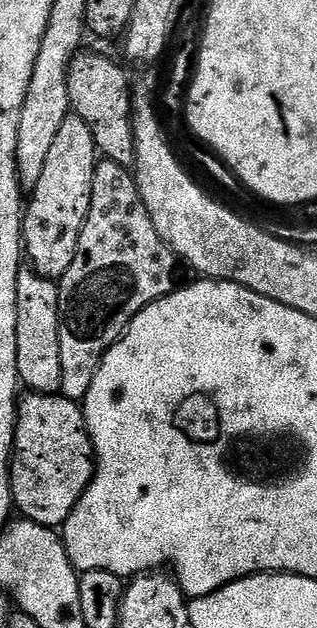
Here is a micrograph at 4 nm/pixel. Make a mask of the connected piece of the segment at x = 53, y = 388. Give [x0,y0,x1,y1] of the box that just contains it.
[16,268,62,394]

